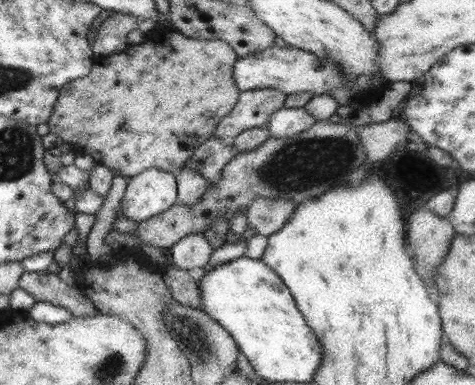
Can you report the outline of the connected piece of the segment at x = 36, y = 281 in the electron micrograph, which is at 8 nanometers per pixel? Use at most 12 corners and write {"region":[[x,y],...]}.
{"region":[[25,272],[17,288],[73,318],[97,309],[58,275]]}

